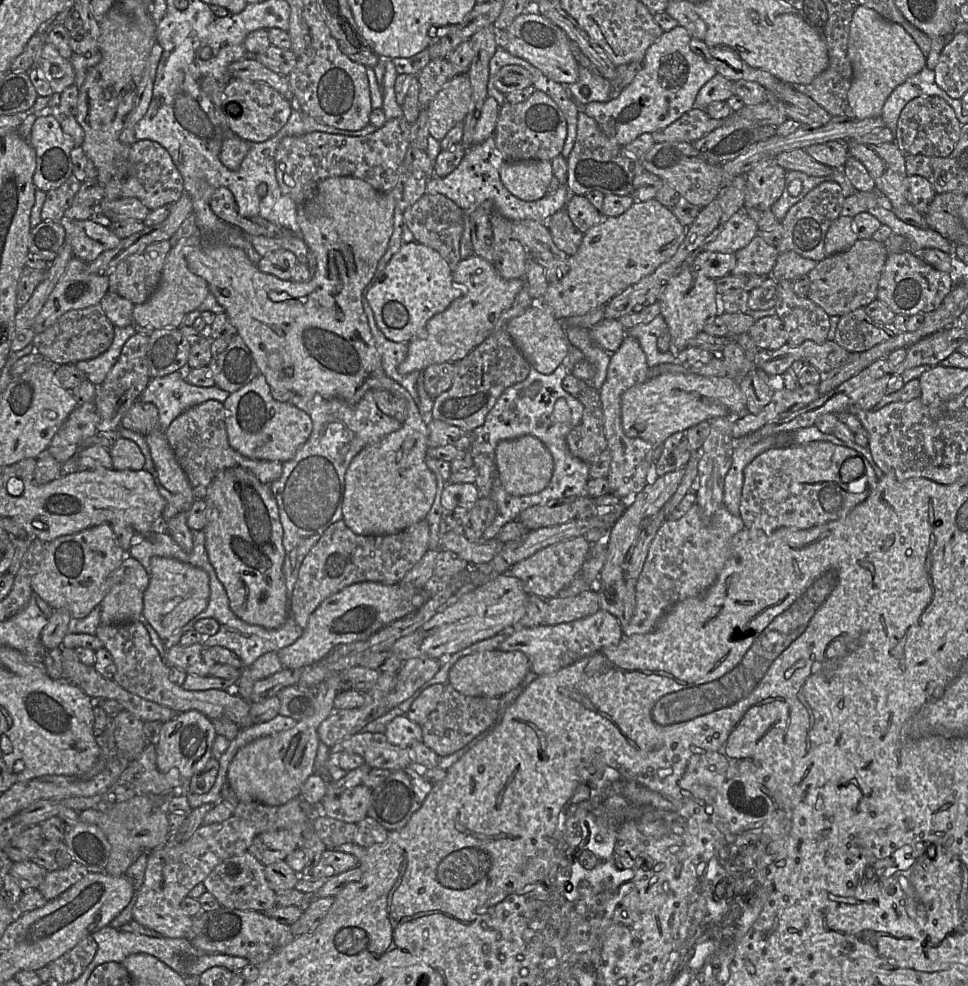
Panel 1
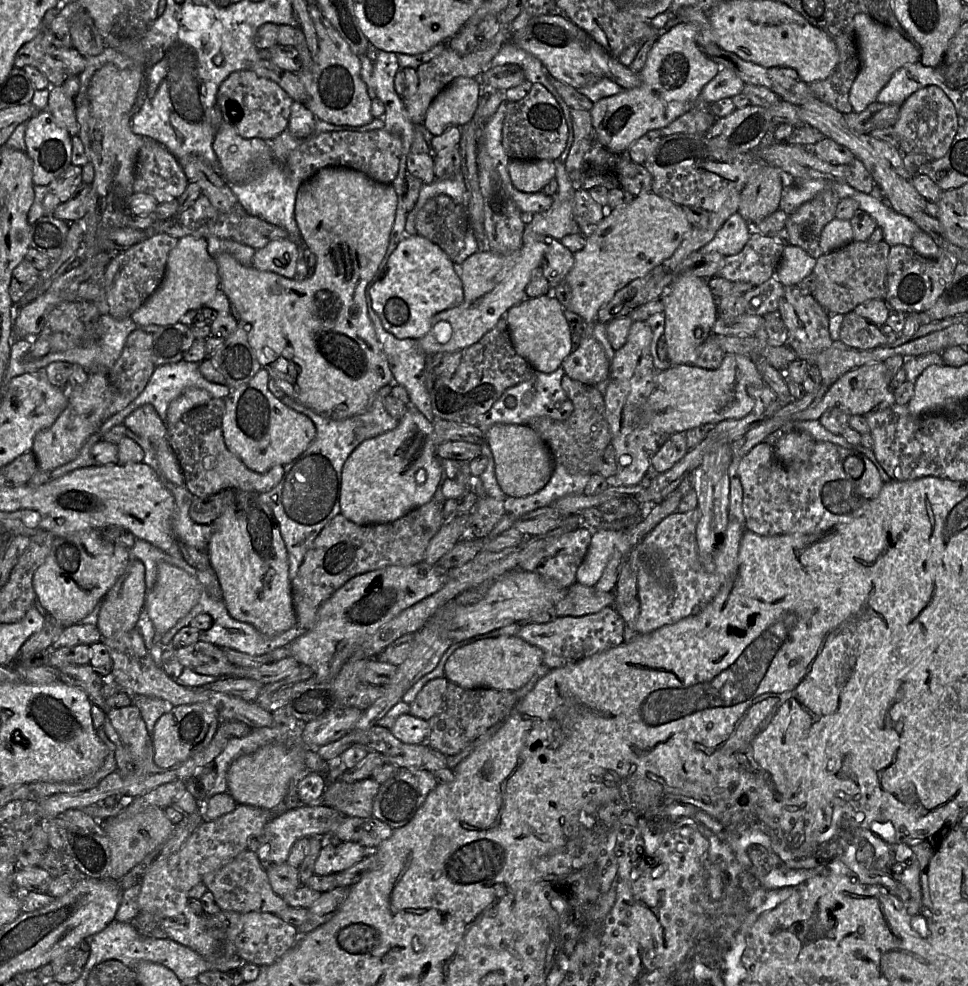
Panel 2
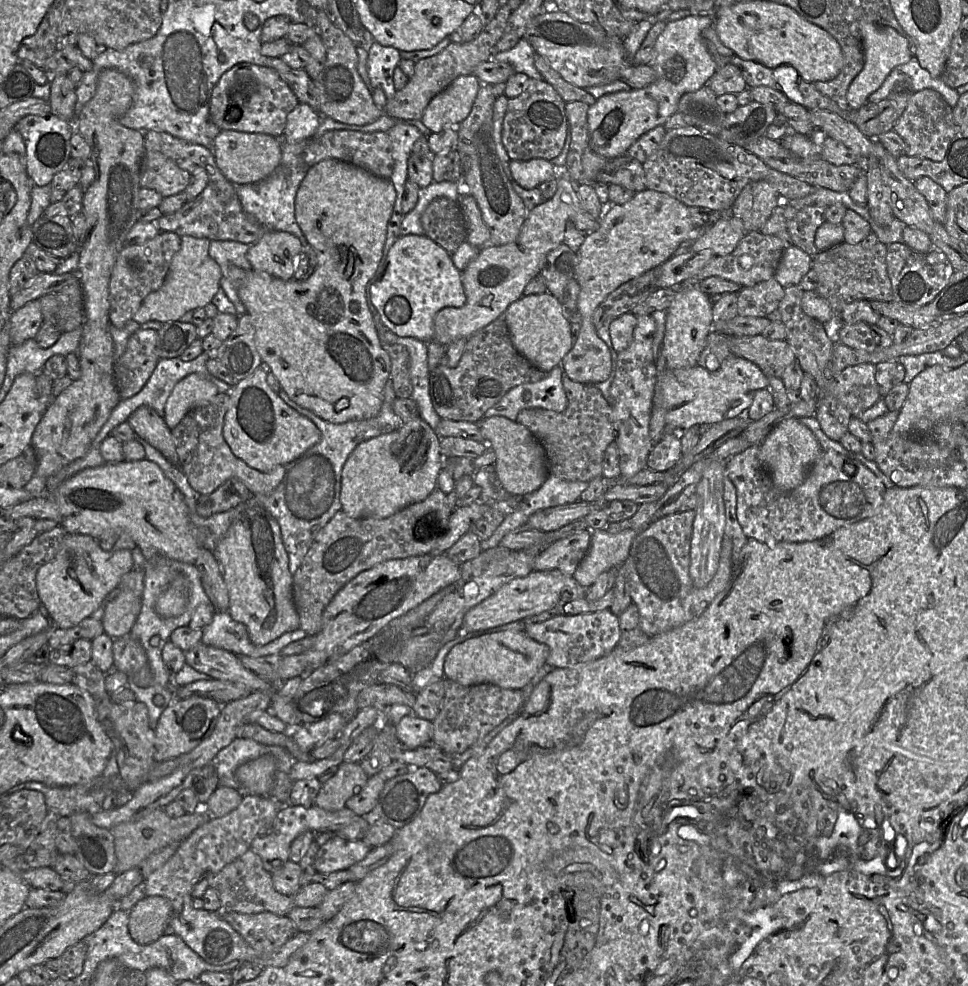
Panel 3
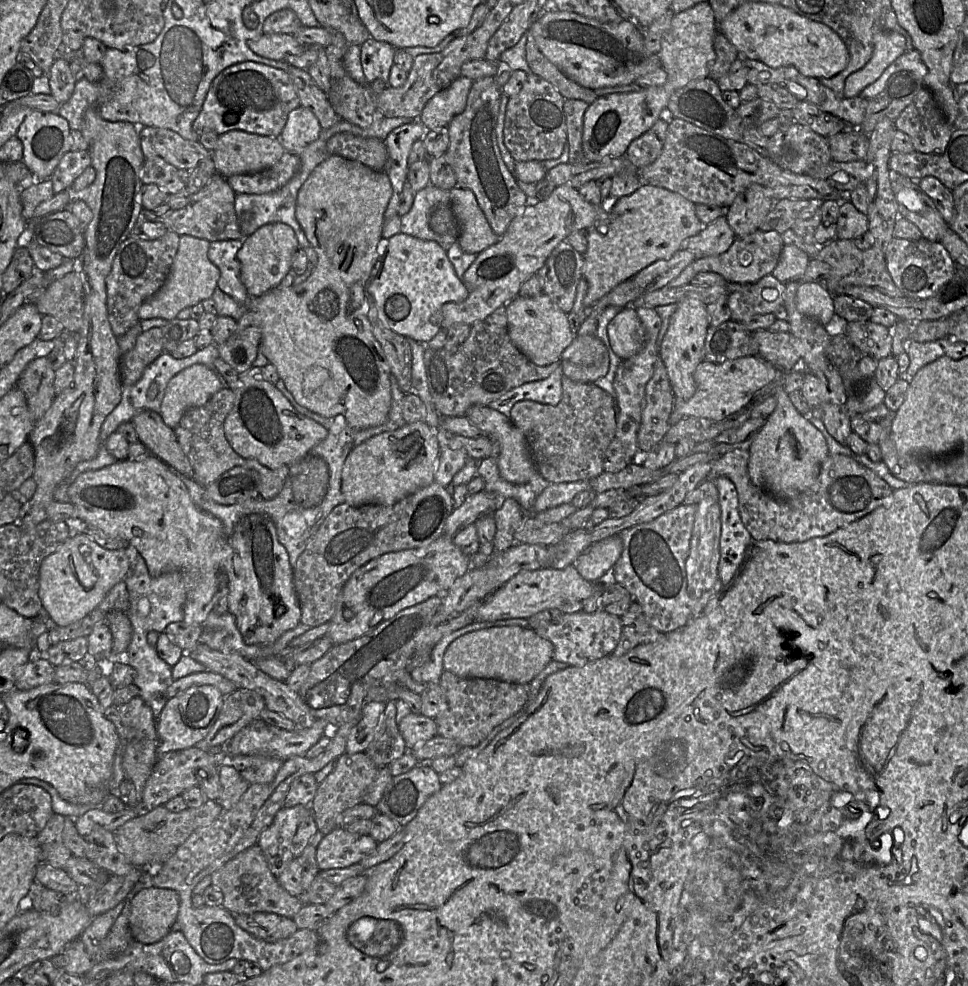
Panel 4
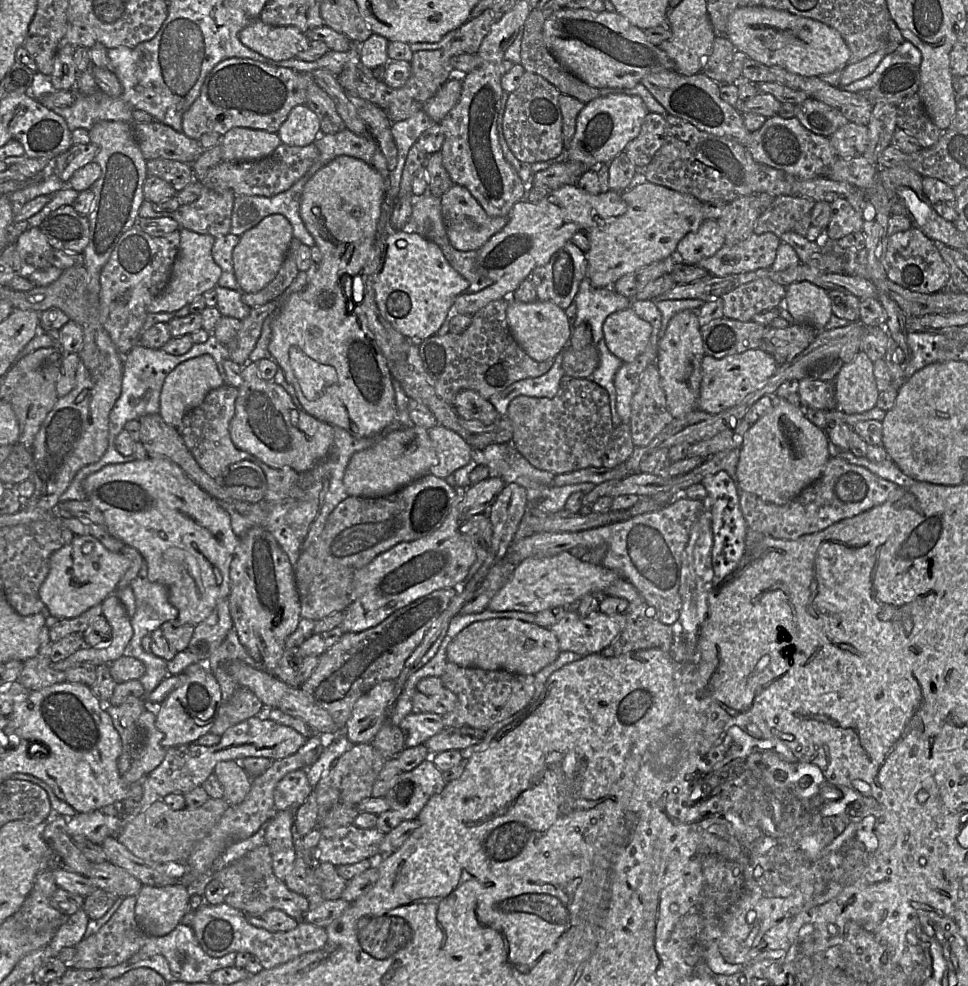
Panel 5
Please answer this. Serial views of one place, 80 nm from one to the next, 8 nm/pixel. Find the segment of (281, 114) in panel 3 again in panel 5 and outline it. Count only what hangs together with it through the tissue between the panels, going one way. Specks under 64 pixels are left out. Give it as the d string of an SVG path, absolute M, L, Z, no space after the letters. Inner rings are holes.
M247 58L223 60L207 75L198 98L183 114L182 132L195 140L205 133L224 135L235 127L278 134L292 108L305 105L310 75Z

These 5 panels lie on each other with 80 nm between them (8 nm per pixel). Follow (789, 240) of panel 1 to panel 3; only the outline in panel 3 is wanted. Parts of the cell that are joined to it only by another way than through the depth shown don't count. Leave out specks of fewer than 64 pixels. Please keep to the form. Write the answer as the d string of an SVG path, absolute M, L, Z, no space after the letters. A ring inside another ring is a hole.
M812 205L797 210L796 215L788 221L786 230L792 244L799 247L813 258L818 254L815 246L817 229L826 221L827 207Z

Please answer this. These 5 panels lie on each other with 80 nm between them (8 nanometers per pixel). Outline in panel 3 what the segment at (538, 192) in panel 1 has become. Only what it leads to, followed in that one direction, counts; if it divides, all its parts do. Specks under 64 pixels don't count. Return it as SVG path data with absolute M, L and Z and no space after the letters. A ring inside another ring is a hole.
M541 158L531 160L511 160L509 163L513 179L525 189L538 188L543 182L557 178L557 168L551 161Z

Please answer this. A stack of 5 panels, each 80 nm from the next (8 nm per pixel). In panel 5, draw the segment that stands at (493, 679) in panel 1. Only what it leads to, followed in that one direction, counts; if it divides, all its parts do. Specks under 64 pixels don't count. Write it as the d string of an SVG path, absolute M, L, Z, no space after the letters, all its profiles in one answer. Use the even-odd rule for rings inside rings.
M493 618L476 621L464 628L448 645L446 653L448 662L461 667L535 675L556 660L560 648L557 637L549 628L517 619Z

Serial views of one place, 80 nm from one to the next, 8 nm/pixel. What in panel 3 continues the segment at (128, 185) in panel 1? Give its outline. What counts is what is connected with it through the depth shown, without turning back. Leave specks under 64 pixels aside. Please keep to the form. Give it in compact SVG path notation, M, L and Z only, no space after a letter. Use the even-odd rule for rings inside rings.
M145 151L140 187L157 191L163 198L181 193L188 185L191 174L157 151Z

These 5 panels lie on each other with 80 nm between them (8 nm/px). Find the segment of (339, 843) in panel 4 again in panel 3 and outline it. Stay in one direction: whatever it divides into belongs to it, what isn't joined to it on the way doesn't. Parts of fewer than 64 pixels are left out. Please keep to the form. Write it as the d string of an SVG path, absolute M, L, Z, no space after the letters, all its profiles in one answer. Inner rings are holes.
M332 834L319 848L315 859L317 873L345 870L364 859L371 847L363 840L347 840Z

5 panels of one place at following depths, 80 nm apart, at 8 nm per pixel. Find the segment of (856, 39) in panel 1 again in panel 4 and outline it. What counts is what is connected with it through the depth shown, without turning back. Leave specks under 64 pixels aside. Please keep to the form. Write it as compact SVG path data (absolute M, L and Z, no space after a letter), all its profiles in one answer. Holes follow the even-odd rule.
M881 31L873 37L873 54L867 64L850 74L845 81L844 96L859 96L861 91L875 82L883 71L906 50L906 39L895 31Z

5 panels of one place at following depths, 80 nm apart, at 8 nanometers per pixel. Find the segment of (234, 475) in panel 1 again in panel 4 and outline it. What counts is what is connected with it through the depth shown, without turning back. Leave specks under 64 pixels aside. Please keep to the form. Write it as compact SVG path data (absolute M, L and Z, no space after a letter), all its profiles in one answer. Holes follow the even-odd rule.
M263 513L244 516L236 525L229 538L230 554L228 563L228 612L233 615L236 625L248 645L270 644L301 622L301 608L294 588L294 573L289 555L280 543L272 519Z

